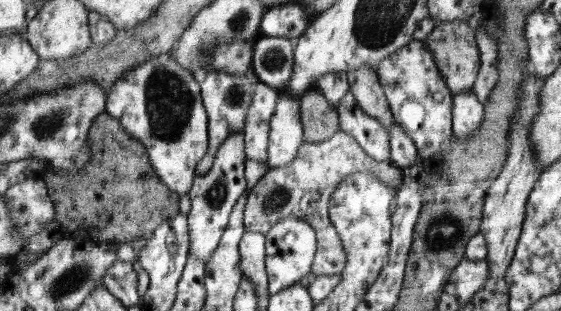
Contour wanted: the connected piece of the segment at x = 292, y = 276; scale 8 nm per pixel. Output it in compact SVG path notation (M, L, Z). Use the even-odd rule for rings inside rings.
M286 217L276 223L265 234L265 264L269 279L269 292L276 294L312 272L312 264L317 251L315 230L303 220Z

